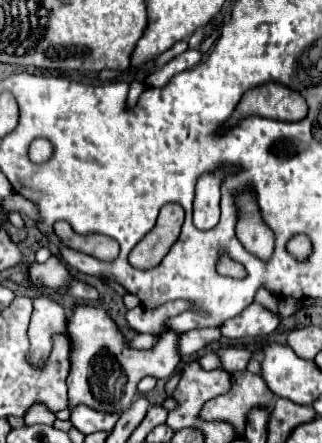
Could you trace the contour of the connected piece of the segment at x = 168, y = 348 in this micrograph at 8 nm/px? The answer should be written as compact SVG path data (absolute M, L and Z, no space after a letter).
M74 304L72 312L66 318L66 334L70 338L70 374L66 380L70 406L84 404L94 410L120 412L130 406L130 400L136 392L136 384L140 382L140 378L144 378L144 376L168 378L178 368L178 364L182 360L180 346L178 346L180 336L176 332L168 330L164 336L160 336L160 342L152 350L138 350L126 342L126 338L122 336L122 332L118 330L118 326L114 324L114 320L108 316L106 310L96 308L96 306L88 306L88 304Z

